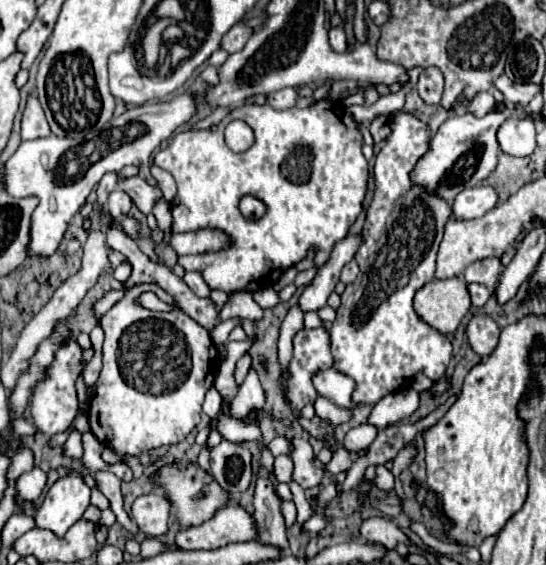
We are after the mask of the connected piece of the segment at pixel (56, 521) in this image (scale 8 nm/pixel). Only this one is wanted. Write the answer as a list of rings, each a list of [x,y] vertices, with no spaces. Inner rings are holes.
[[[77,472],[59,478],[47,492],[43,504],[35,514],[37,528],[51,530],[55,536],[65,536],[65,532],[83,518],[89,506],[89,488]]]

